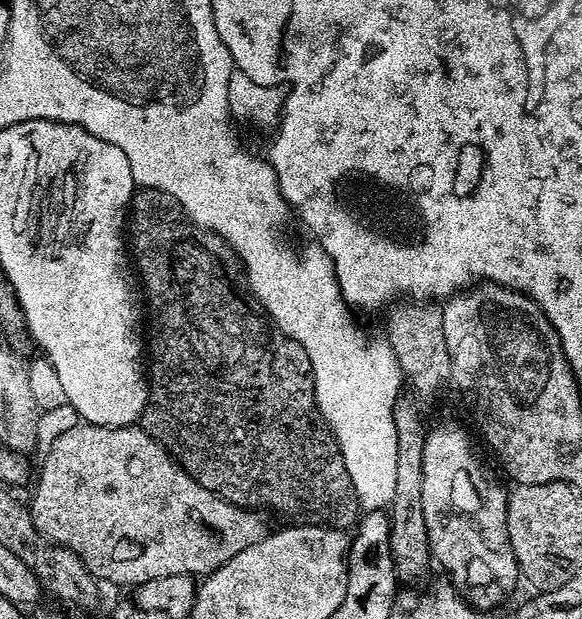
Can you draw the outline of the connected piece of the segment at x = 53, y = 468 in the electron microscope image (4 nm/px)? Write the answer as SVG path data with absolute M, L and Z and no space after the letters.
M82 421L76 422L76 427L67 427L51 443L43 464L39 467L39 480L35 483L35 492L29 498L33 525L54 543L59 543L65 549L77 553L81 561L94 575L96 580L107 583L120 583L128 589L134 588L145 581L153 581L157 577L173 577L174 575L190 575L192 577L206 577L217 568L225 565L230 558L236 557L243 549L257 544L269 534L267 527L268 518L258 515L247 514L243 511L234 511L226 503L219 503L218 499L212 498L203 488L196 487L196 482L189 473L174 457L162 447L149 433L143 431L142 426L132 425L129 427L106 427L105 425L93 425Z

